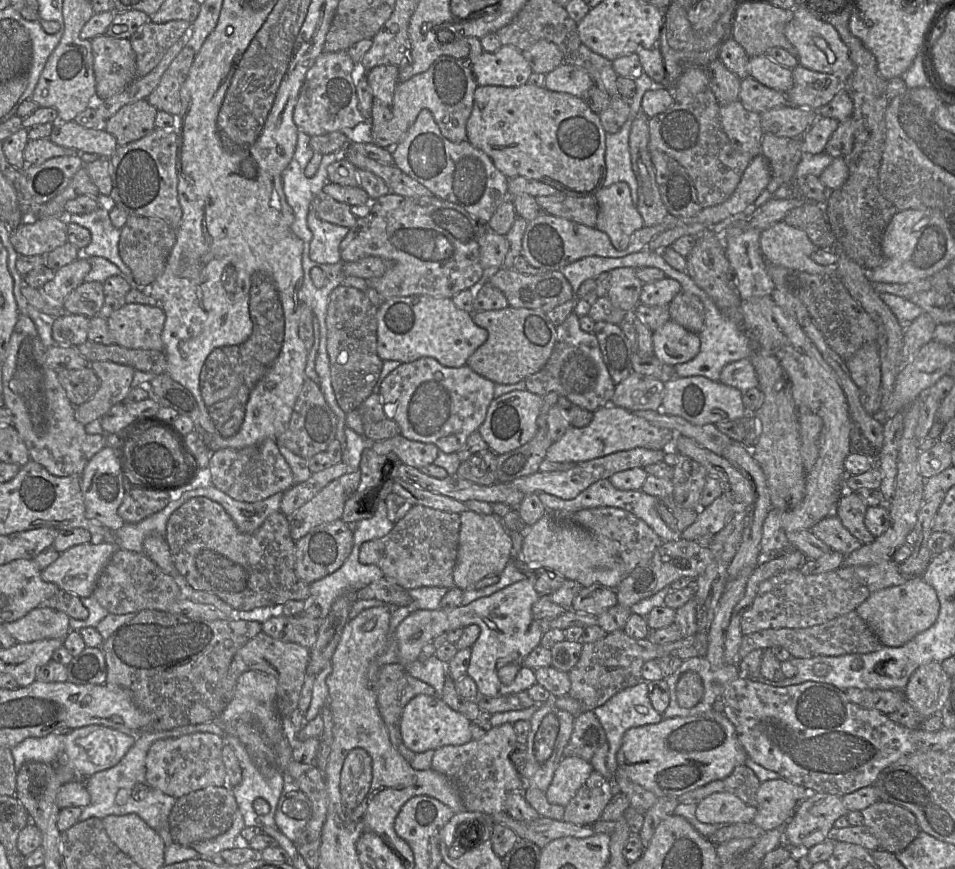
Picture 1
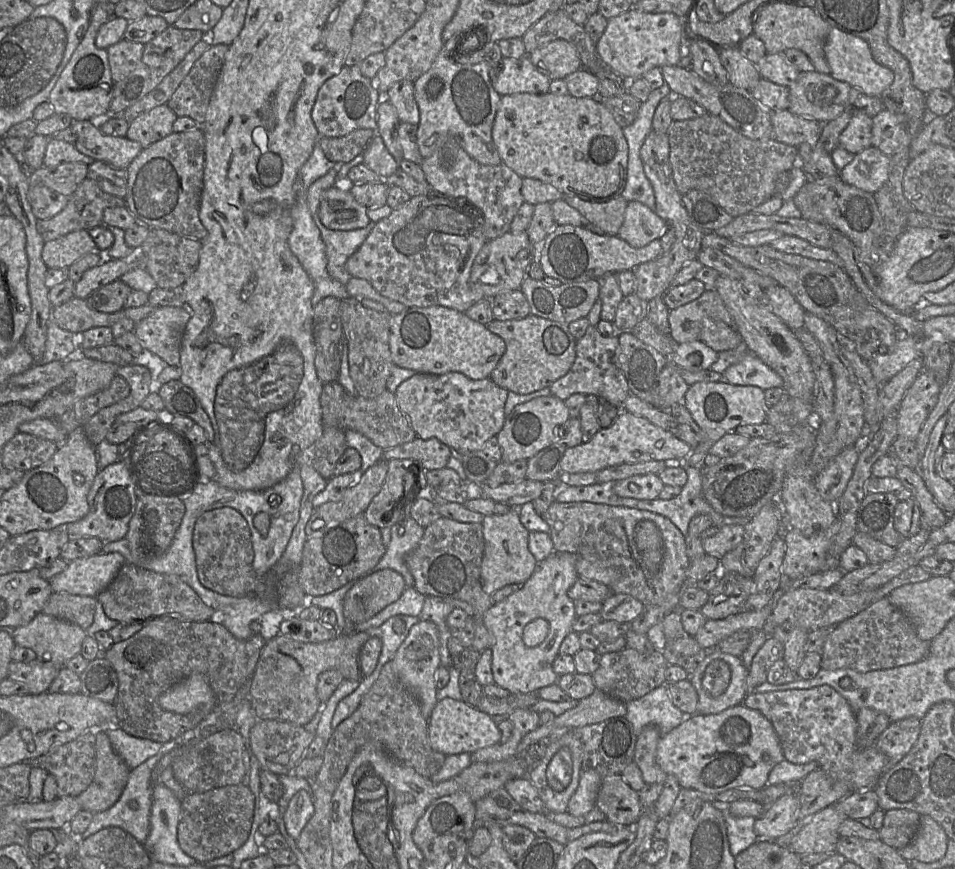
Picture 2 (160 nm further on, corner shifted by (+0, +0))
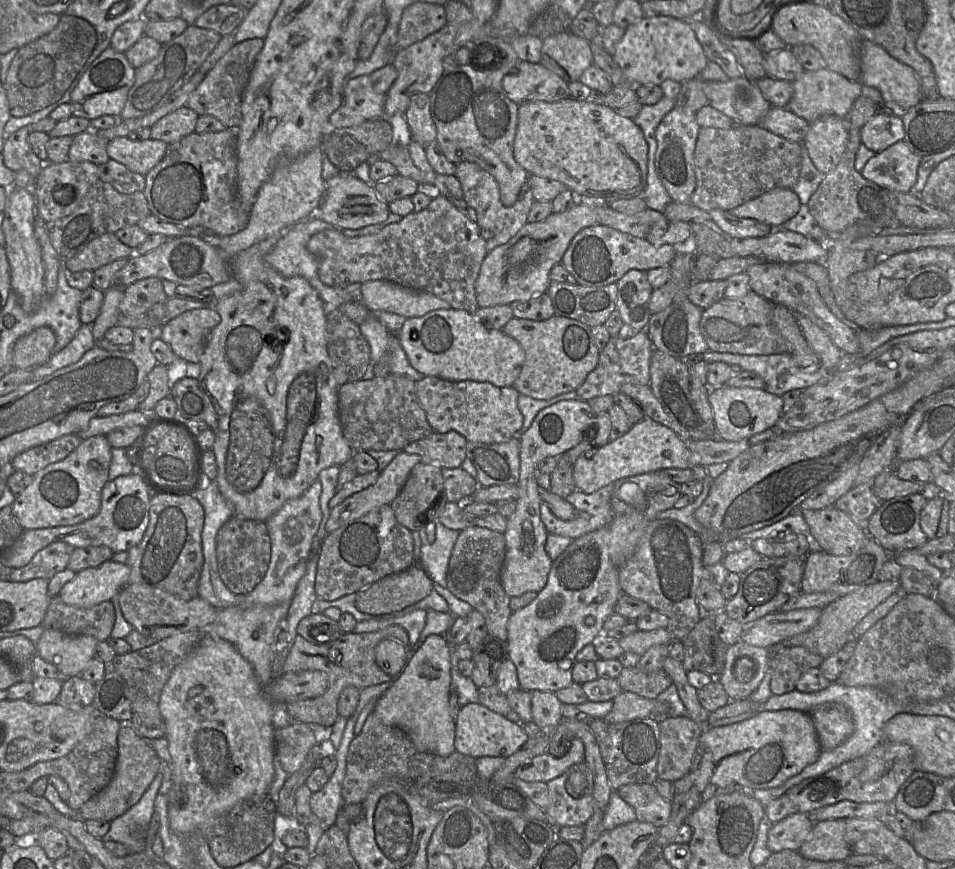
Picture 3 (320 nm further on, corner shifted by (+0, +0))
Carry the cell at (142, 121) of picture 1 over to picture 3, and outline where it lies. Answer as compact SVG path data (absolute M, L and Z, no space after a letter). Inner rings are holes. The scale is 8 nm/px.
M184 106L169 113L156 122L151 128L151 139L172 144L195 132L200 116Z

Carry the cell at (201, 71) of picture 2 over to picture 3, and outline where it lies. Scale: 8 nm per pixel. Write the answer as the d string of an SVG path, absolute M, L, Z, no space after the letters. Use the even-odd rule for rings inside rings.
M247 39L236 43L190 94L186 107L199 116L212 116L222 122L227 129L237 130L242 123L242 96L247 86L252 67L264 45L263 39Z

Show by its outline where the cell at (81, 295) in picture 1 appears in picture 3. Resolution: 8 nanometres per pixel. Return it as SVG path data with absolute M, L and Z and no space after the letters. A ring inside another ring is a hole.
M158 278L138 280L124 287L124 297L120 303L120 315L140 316L146 314L155 304L165 304L169 299Z

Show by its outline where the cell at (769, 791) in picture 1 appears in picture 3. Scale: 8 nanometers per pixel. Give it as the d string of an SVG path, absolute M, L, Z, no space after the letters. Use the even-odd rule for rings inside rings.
M794 813L782 820L769 824L767 846L772 852L798 851L810 836L814 821L806 813Z

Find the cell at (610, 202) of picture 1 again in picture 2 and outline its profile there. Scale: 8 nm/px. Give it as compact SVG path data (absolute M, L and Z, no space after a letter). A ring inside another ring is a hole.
M630 201L626 207L624 221L617 236L633 248L641 248L660 239L669 224L655 211L639 201Z

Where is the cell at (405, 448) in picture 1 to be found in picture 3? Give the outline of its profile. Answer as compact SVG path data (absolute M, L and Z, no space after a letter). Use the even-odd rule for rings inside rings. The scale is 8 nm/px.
M451 431L435 433L407 445L402 451L419 455L422 462L431 463L441 469L461 467L466 459L468 441L461 434Z

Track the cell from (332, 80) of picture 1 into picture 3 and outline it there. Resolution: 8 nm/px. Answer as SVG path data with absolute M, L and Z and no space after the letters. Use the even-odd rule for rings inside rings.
M368 76L348 80L344 85L343 102L329 117L331 128L356 127L384 116L385 96L373 89Z

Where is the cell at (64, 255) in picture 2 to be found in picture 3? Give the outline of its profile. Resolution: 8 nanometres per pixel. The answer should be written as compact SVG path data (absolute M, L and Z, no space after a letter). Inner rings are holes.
M105 233L92 240L76 256L63 259L62 264L71 272L95 271L118 259L128 259L135 250L123 244L114 234Z

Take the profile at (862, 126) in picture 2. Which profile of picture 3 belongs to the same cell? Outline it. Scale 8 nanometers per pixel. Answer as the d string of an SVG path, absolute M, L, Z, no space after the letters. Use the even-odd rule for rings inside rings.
M900 111L877 112L860 128L861 143L878 153L903 140L904 128Z

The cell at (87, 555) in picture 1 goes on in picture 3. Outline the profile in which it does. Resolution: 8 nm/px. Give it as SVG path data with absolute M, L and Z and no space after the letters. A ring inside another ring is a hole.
M109 560L100 566L87 568L76 573L59 592L64 603L88 608L116 598L129 583L131 569L127 563Z

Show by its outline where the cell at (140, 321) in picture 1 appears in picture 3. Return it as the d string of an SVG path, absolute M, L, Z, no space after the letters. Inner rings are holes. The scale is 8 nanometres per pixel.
M214 309L189 310L160 327L159 339L167 343L178 358L199 363L208 336L220 320Z

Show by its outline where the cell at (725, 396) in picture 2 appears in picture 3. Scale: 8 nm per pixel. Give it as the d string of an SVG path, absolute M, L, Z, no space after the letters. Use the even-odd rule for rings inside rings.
M716 387L709 396L717 439L738 441L748 439L773 426L784 413L782 396L767 392L764 389L750 387Z

